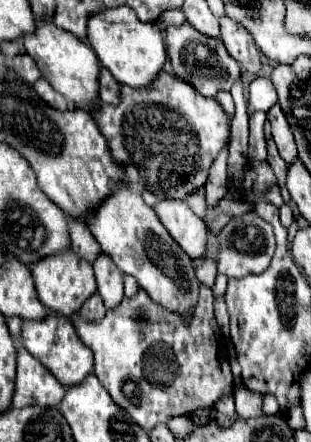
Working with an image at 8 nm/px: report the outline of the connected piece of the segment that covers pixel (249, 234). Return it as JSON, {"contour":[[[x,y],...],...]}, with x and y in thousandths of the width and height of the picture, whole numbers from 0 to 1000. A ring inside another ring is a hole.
{"contour":[[[804,477],[772,491],[746,491],[707,527],[682,527],[682,518],[669,518],[662,572],[643,586],[617,586],[617,604],[637,609],[675,581],[695,581],[695,613],[701,618],[733,622],[733,627],[785,627],[797,618],[849,613],[881,577],[881,563],[887,563],[887,545],[881,545],[875,509],[855,505],[849,495],[836,495],[836,486],[823,486],[817,477]]]}

